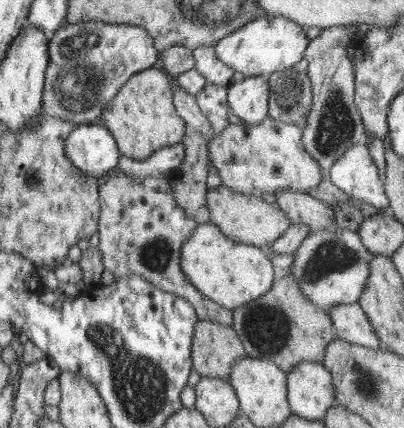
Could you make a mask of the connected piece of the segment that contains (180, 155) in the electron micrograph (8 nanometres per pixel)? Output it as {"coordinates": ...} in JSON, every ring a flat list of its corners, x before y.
{"coordinates":[[177,143,173,146,165,147,155,151,147,159,133,159,130,156,122,155,117,173,139,177,163,176,163,174,173,174,179,165,183,165,187,157,187,145]]}

